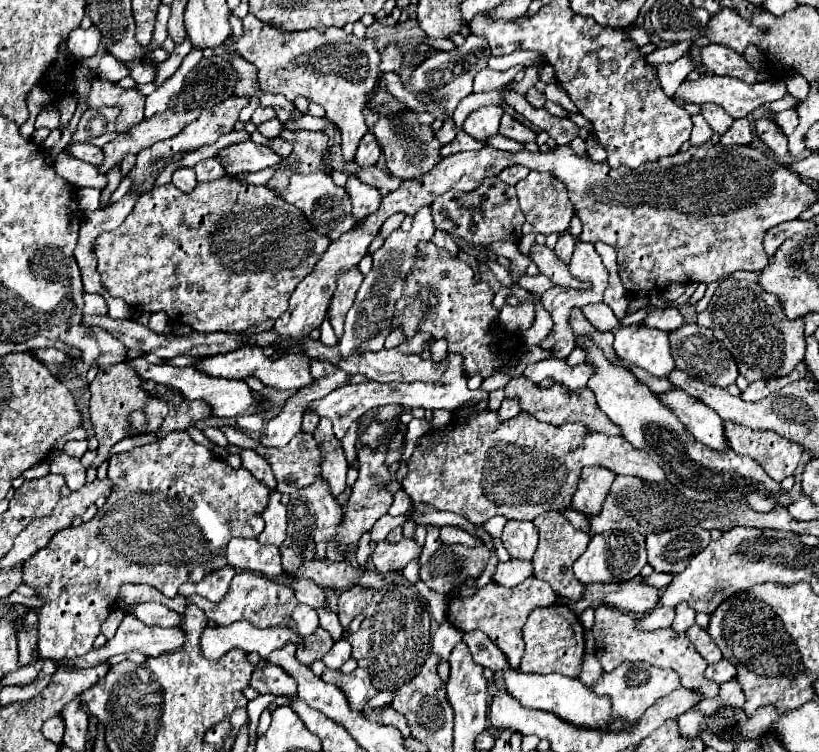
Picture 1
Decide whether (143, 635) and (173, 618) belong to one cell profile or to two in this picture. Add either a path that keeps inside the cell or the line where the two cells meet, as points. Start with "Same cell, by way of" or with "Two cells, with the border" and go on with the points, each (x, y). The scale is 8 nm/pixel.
Two cells, with the border (128, 613), (138, 618), (147, 626), (158, 626), (161, 628), (178, 627)

